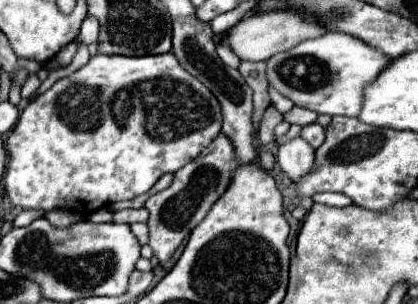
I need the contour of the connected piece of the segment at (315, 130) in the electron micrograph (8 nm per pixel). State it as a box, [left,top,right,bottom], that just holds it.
[299,122,325,148]

